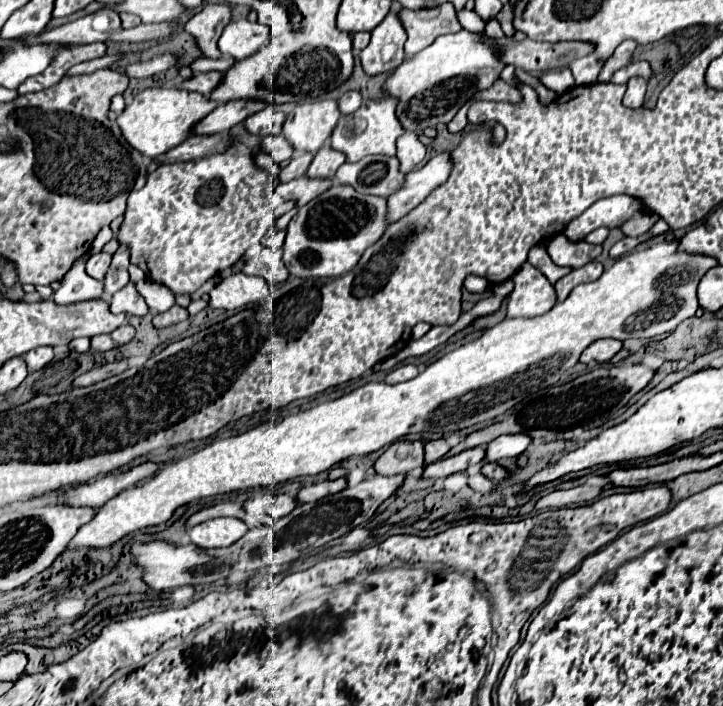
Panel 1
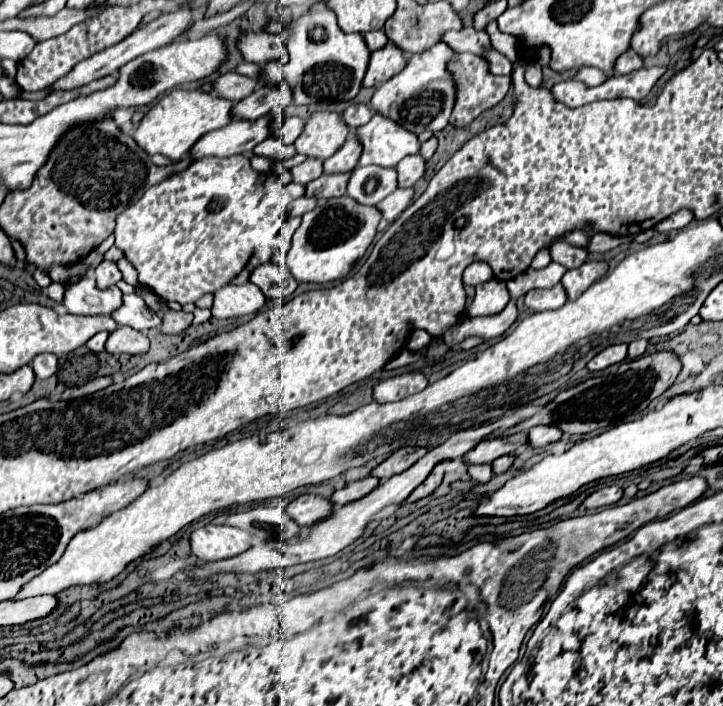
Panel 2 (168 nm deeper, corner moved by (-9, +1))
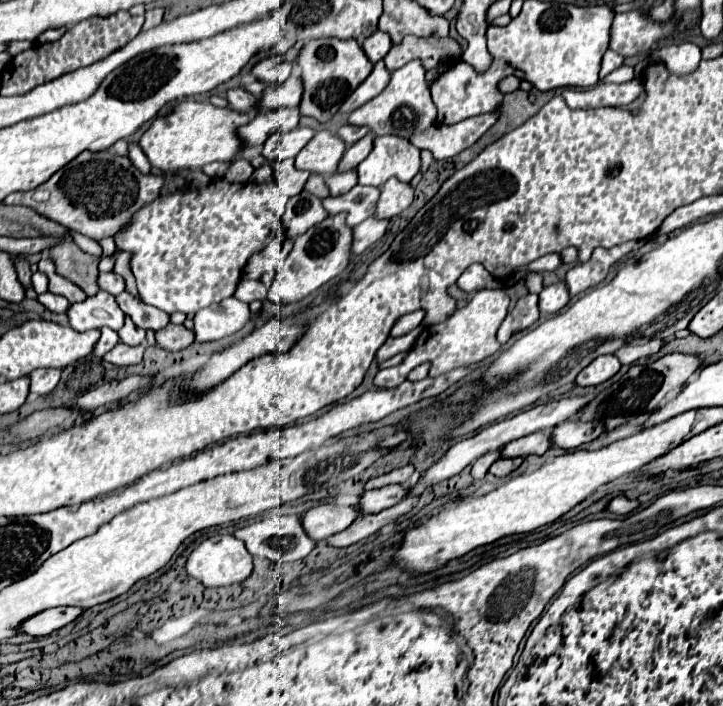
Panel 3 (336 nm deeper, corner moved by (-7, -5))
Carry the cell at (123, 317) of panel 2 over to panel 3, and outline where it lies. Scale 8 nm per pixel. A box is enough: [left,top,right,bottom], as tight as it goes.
[119,317,145,345]

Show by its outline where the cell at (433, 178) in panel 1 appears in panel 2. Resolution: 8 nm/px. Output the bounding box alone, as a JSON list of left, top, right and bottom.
[377,187,415,231]

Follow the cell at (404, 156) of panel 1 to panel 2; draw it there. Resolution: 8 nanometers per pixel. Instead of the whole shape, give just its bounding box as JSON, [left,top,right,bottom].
[397,153,425,187]

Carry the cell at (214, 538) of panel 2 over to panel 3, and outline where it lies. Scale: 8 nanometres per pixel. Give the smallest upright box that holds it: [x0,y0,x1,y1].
[187,535,253,587]

